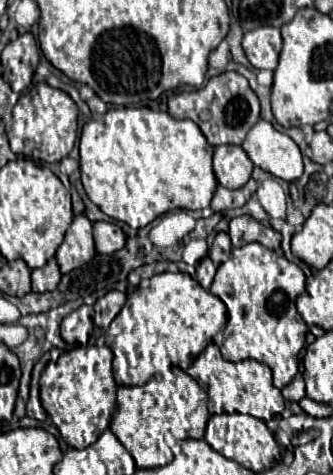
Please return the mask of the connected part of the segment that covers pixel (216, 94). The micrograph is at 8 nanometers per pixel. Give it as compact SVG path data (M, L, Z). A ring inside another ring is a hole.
M223 72L219 76L213 76L205 88L193 90L193 92L177 92L169 98L169 114L177 120L189 118L193 120L201 132L205 134L207 142L213 146L221 144L243 144L247 132L257 124L259 120L259 100L255 92L249 88L249 82L245 76L237 72ZM207 110L211 114L209 120L201 120L201 112ZM217 126L217 132L213 130Z

